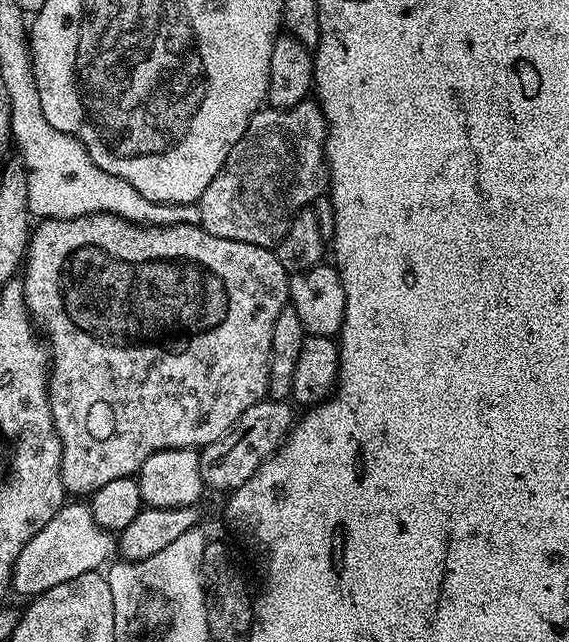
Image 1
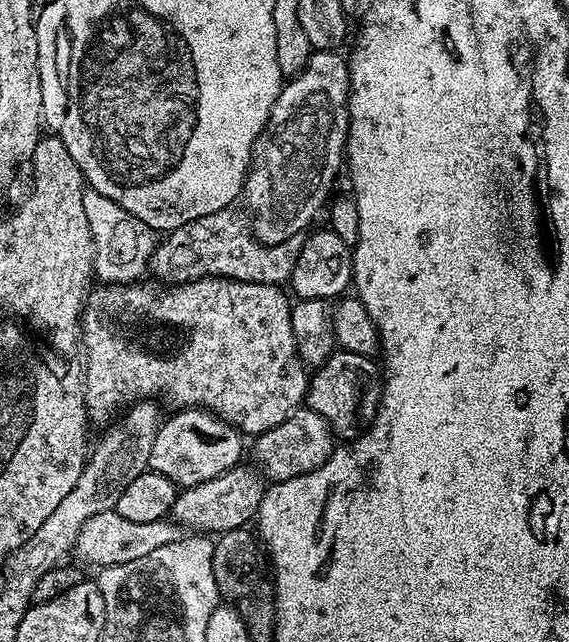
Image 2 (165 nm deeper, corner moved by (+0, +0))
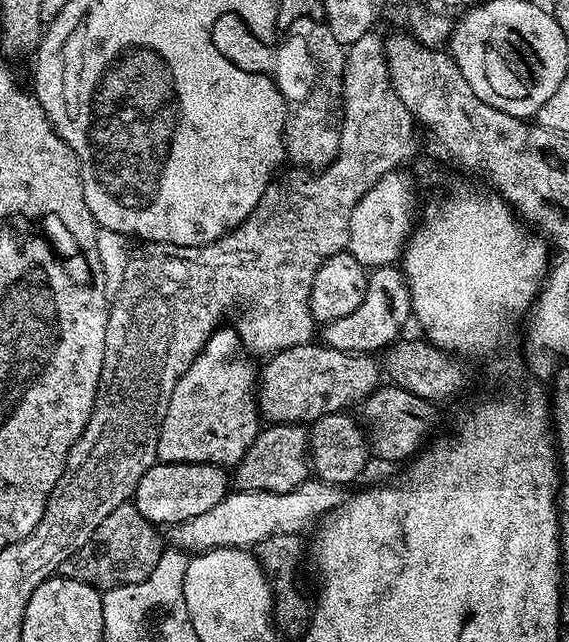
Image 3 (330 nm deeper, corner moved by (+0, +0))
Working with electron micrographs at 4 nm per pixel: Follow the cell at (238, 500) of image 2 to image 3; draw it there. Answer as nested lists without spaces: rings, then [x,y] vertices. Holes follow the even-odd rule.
[[[268,424],[261,427],[248,452],[234,468],[234,484],[241,492],[289,492],[302,486],[309,476],[310,432],[303,424]]]

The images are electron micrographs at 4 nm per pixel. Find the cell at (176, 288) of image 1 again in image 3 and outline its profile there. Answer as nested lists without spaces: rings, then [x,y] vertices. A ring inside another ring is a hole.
[[[316,342],[274,352],[263,361],[263,364],[258,372],[258,412],[268,424],[307,425],[309,422],[321,420],[332,412],[348,410],[352,403],[353,407],[382,384],[382,368],[375,355],[343,352],[325,348]]]

